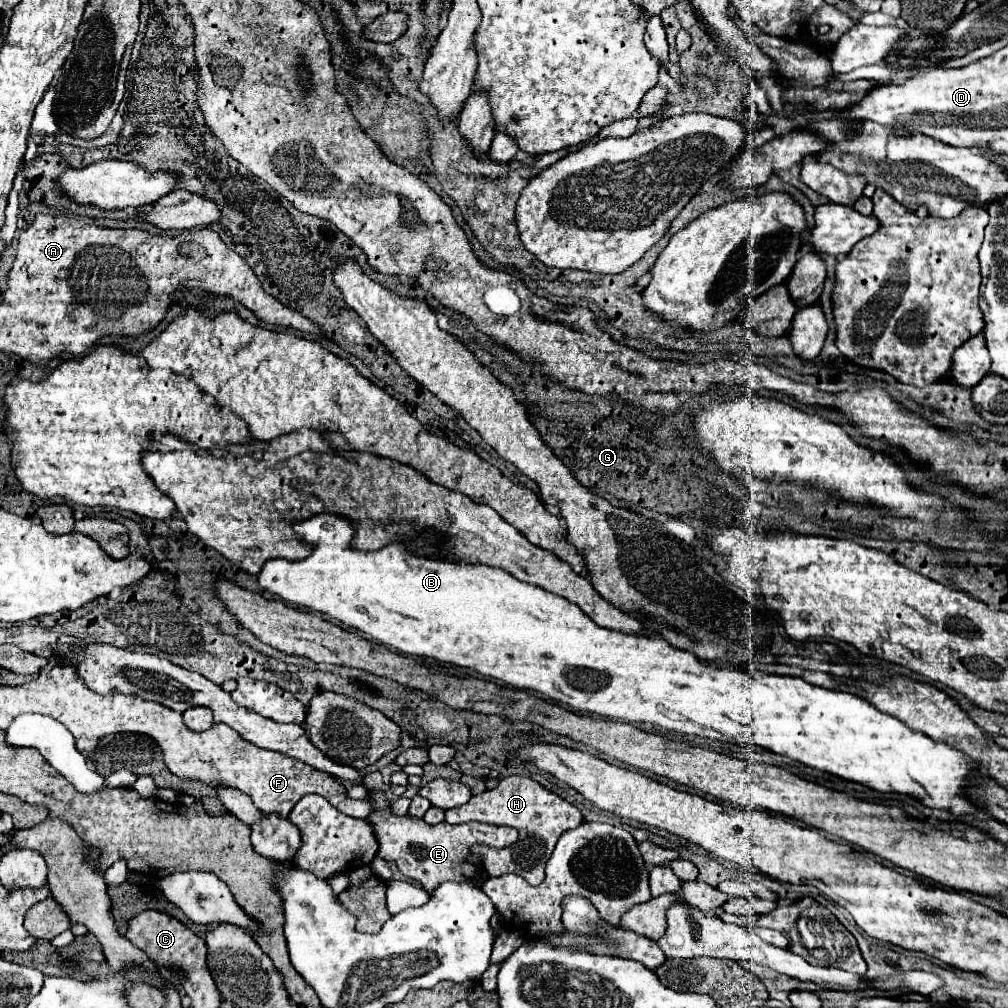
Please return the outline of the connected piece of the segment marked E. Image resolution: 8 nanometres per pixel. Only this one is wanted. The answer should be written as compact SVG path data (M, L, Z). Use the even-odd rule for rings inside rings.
M371 791L369 799L375 801L375 813L367 819L373 821L379 833L379 857L385 861L393 861L397 869L409 877L411 881L421 883L421 887L431 895L441 883L471 883L483 885L487 881L487 873L483 869L483 857L471 853L471 845L489 845L493 849L505 849L517 841L517 831L513 827L497 827L487 823L439 823L429 825L417 817L395 817L389 811L389 801L379 793Z

